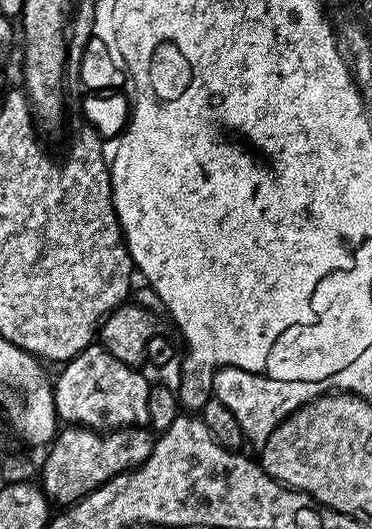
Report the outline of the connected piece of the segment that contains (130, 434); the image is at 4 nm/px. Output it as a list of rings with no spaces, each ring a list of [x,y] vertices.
[[[67,425],[55,434],[53,444],[46,450],[47,458],[41,461],[41,488],[48,502],[66,507],[87,497],[106,481],[113,480],[118,473],[135,469],[155,446],[156,434],[142,425],[130,425],[124,429],[84,429],[81,425]]]

